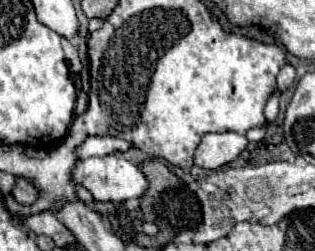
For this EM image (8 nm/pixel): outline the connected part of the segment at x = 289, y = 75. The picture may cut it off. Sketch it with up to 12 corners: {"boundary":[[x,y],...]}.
{"boundary":[[285,64],[277,76],[277,90],[287,90],[295,80],[295,68]]}

